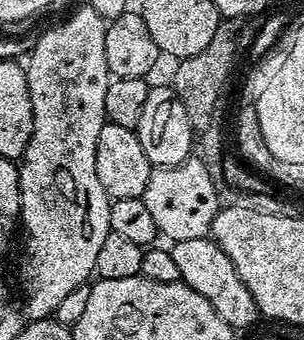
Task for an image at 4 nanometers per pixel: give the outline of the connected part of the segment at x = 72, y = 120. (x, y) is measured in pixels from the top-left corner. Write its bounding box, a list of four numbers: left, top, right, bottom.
[19,20,111,321]

